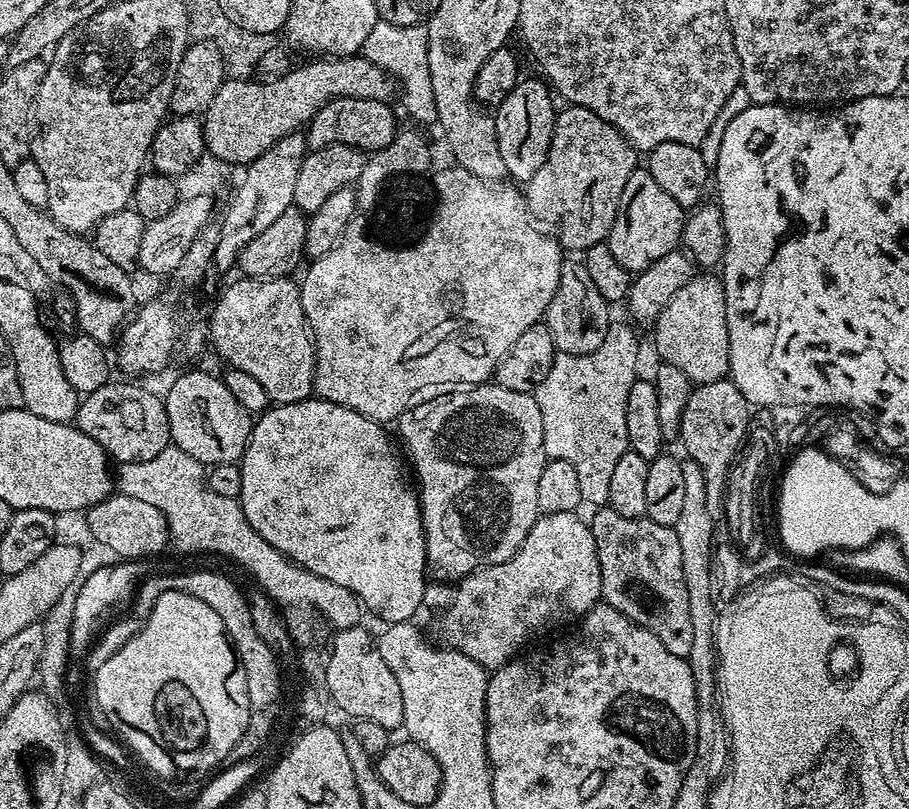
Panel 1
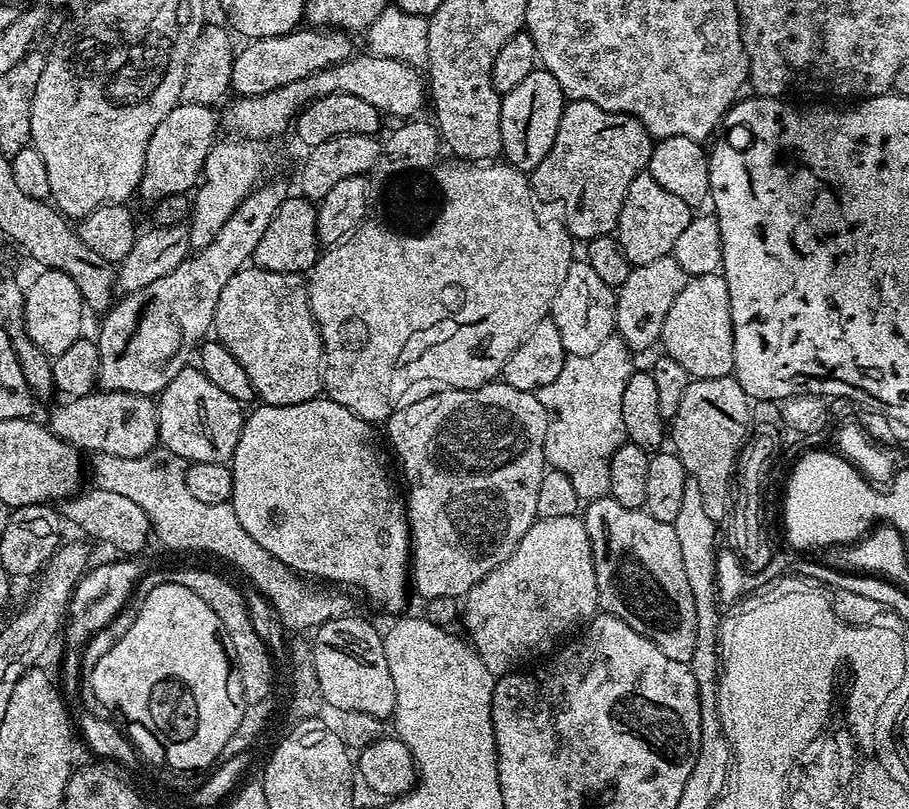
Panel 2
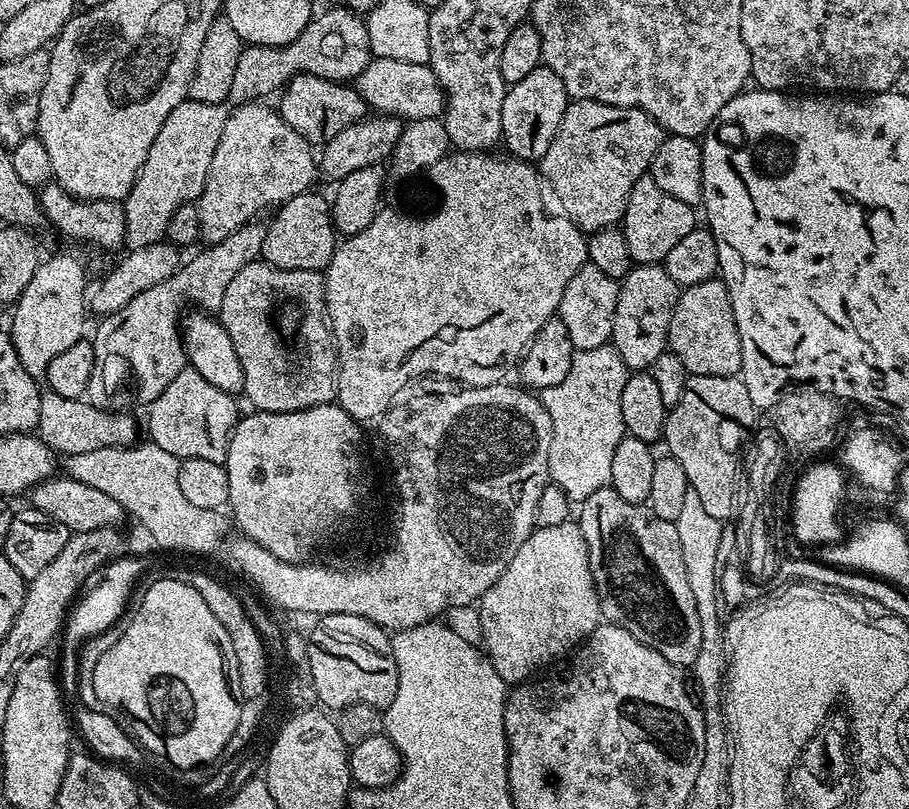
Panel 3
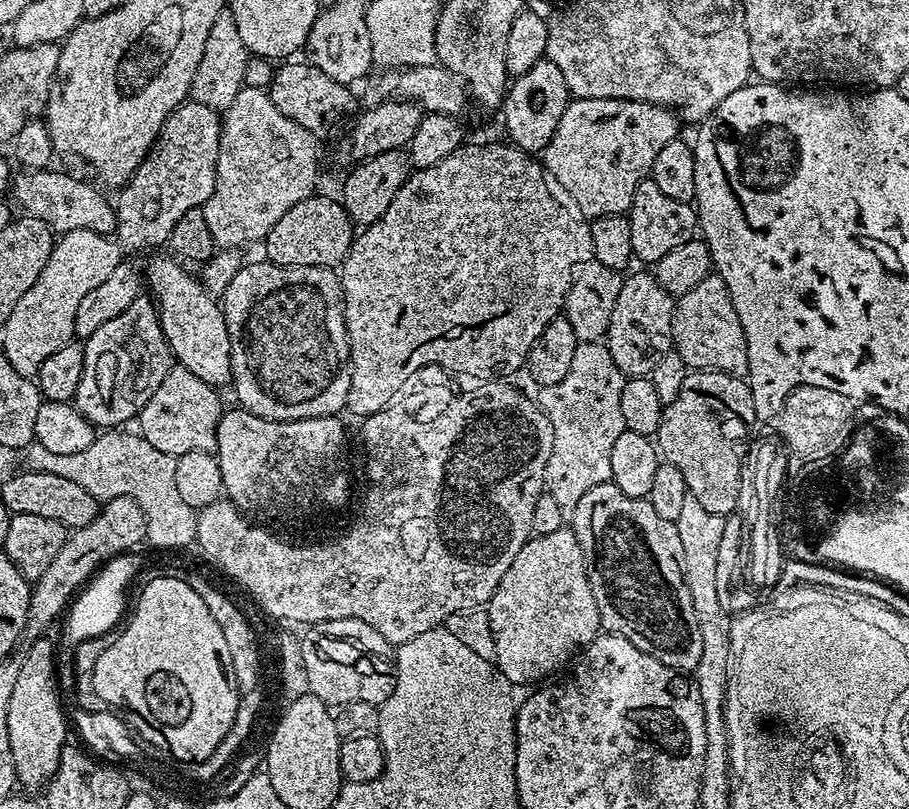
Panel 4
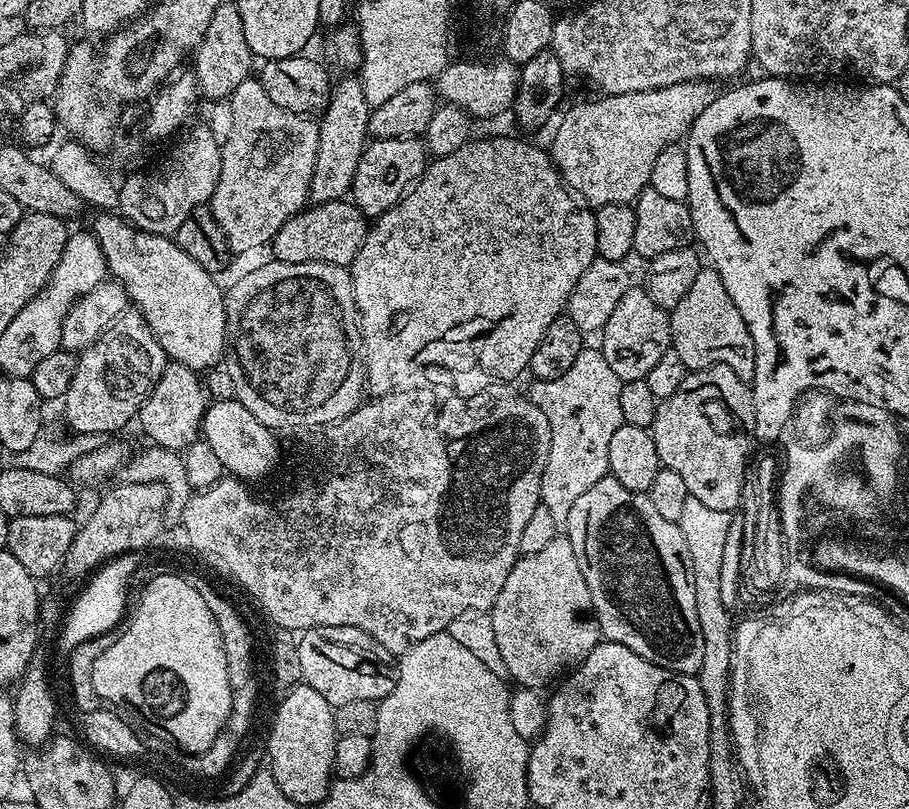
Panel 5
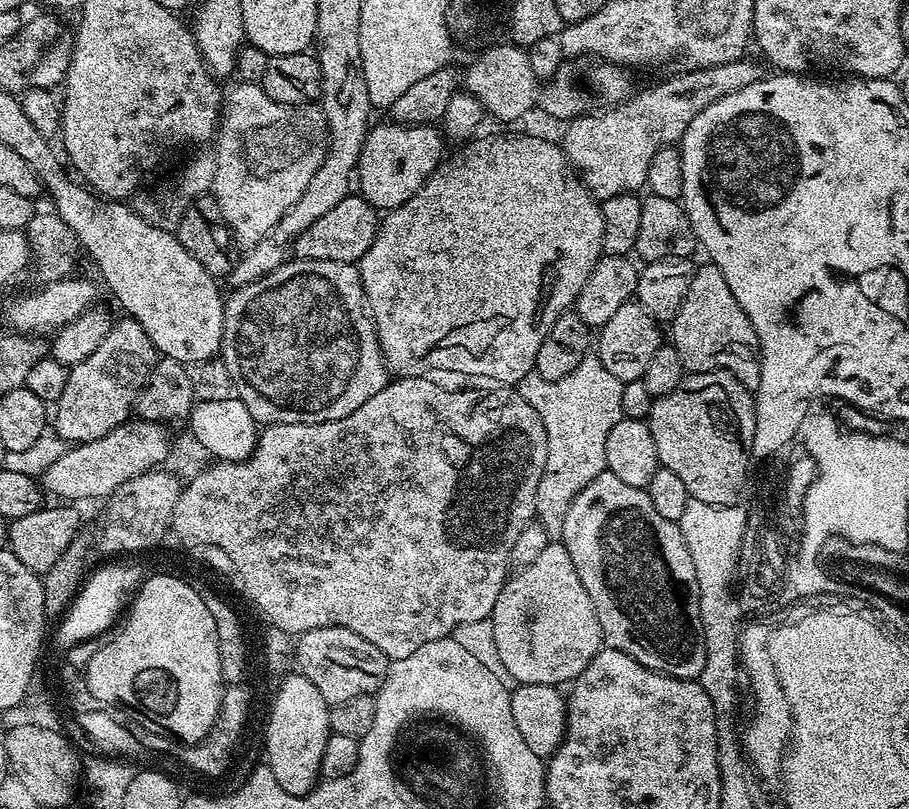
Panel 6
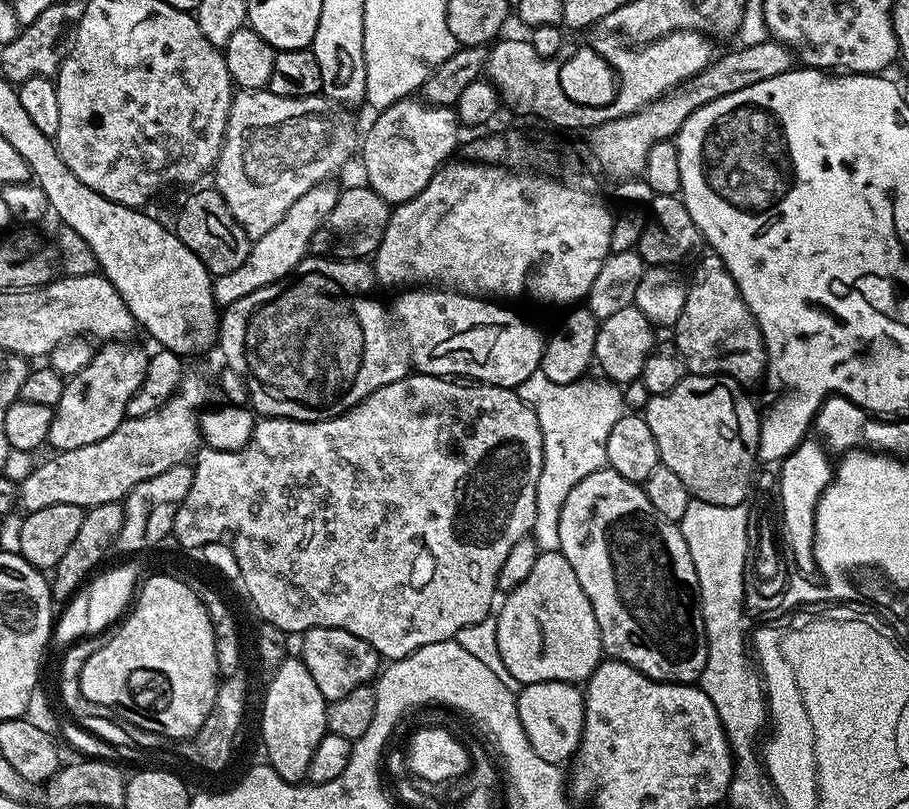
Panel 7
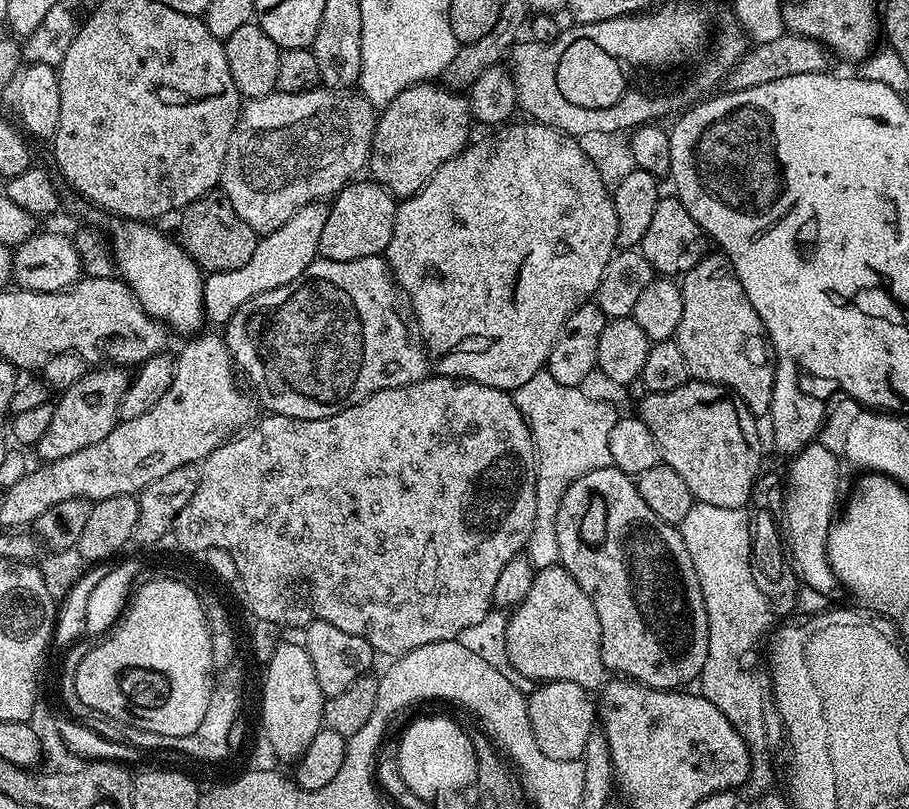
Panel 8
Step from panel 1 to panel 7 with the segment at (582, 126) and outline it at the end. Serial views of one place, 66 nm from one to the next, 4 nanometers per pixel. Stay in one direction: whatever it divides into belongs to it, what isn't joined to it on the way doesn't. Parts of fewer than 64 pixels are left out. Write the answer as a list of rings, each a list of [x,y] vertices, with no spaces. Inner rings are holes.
[[[771,38],[758,46],[733,48],[733,52],[728,52],[725,56],[717,55],[711,64],[694,74],[694,78],[682,82],[642,110],[629,116],[614,118],[591,129],[587,133],[588,144],[592,147],[592,156],[600,163],[601,170],[609,172],[616,182],[639,177],[646,166],[646,154],[650,152],[650,146],[654,146],[654,142],[659,140],[673,139],[680,131],[682,122],[686,122],[686,118],[690,118],[694,110],[718,98],[726,98],[726,94],[734,94],[734,90],[746,90],[746,86],[754,86],[754,82],[778,78],[778,74],[791,72],[794,67],[792,51]]]

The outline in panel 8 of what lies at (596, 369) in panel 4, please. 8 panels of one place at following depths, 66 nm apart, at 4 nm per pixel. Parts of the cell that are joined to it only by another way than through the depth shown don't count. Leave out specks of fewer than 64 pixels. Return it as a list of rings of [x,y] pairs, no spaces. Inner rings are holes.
[[[541,370],[530,378],[530,382],[522,382],[514,393],[518,410],[528,422],[536,447],[535,522],[526,555],[537,570],[559,563],[557,516],[566,490],[578,478],[590,474],[590,470],[613,467],[610,430],[614,430],[618,412],[606,401],[587,396],[584,390],[580,386],[562,386],[562,382],[550,378],[547,370]]]

